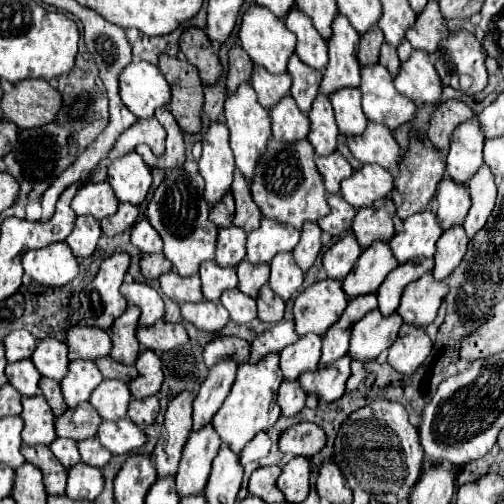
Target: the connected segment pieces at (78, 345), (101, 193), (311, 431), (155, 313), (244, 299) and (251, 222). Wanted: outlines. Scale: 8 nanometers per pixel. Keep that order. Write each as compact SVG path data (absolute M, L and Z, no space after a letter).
M72 327L68 331L68 359L90 359L96 361L100 357L108 357L112 351L112 339L104 329L98 327Z
M108 181L88 183L76 193L72 209L76 211L76 215L92 215L100 221L118 211L118 199Z
M298 423L280 435L280 451L312 457L326 445L326 435L316 423Z
M124 283L120 291L126 297L126 301L140 307L142 311L140 325L142 327L152 327L154 323L158 323L164 317L164 303L160 295L152 287L146 287L146 283L130 283L130 285Z
M238 289L224 291L224 295L220 297L220 303L226 307L226 311L230 313L230 319L236 325L250 323L252 319L256 319L256 301Z
M240 171L234 173L234 183L232 183L232 195L236 201L236 217L234 217L234 225L240 225L246 233L254 231L260 221L262 221L262 213L256 207L252 193L250 193L250 185L248 181L240 175Z

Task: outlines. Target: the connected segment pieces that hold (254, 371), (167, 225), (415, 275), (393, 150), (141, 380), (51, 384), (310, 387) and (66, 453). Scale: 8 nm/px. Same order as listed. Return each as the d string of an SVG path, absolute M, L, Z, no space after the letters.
M268 355L260 363L244 363L238 367L236 381L232 385L230 395L226 397L224 405L212 419L212 427L222 443L230 447L230 451L236 451L236 455L242 453L244 445L252 441L260 431L268 431L276 425L280 417L280 407L276 403L276 391L282 383L280 367L278 367L278 355Z
M184 169L166 171L166 179L154 191L148 205L148 221L160 233L164 241L164 255L174 265L180 277L190 277L198 273L200 263L214 259L216 255L216 235L218 229L210 223L210 207L202 197L204 179L200 175L188 175Z
M416 259L414 263L398 265L388 275L388 279L380 285L380 291L376 293L378 295L378 311L382 315L396 313L396 309L400 307L400 299L402 299L406 285L412 281L418 281L422 275L430 273L432 267L434 267L432 259Z
M368 123L360 137L348 137L348 149L360 163L378 163L388 171L396 171L402 159L400 145L380 123Z
M142 351L136 361L138 377L128 385L134 399L146 399L150 395L156 395L162 387L164 373L160 357L154 351Z
M42 377L42 379L40 379L40 391L42 391L42 395L46 397L46 401L48 401L48 405L52 407L52 411L54 411L56 417L60 417L60 415L64 415L64 411L68 411L68 405L64 403L62 389L60 389L60 383L58 383L58 381Z
M342 357L332 365L320 367L316 371L308 371L300 375L298 383L304 387L304 393L314 393L318 403L332 403L344 395L346 381L350 377L350 357Z
M56 439L52 445L50 445L50 451L56 455L56 459L66 467L74 467L80 459L80 453L78 453L78 445L76 441L72 439Z

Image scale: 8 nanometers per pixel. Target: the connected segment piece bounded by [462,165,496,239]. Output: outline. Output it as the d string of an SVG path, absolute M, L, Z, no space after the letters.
M484 165L470 181L468 181L468 193L472 199L472 207L470 213L464 221L464 229L468 239L474 239L474 235L486 225L488 215L494 209L494 201L496 201L496 179L492 175L492 171L488 169L488 165Z

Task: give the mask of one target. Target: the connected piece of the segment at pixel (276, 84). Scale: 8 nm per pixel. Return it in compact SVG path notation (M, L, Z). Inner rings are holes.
M254 67L250 85L254 87L260 105L270 111L282 97L290 95L292 79L286 73L284 75L272 75L262 67Z

